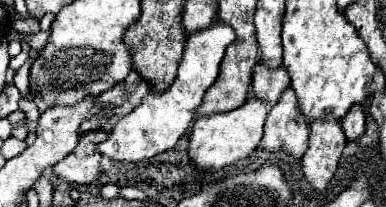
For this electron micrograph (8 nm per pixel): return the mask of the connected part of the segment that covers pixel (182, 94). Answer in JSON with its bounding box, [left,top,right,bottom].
[98,19,236,163]

